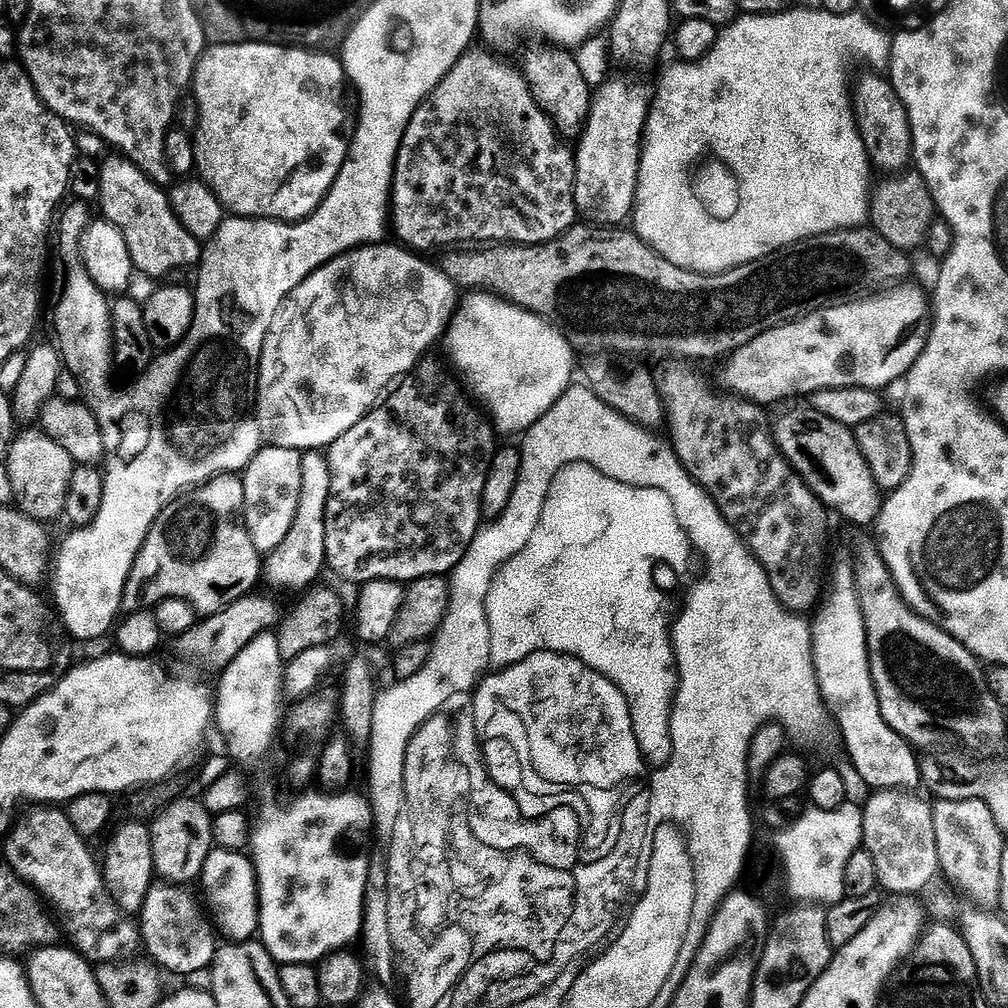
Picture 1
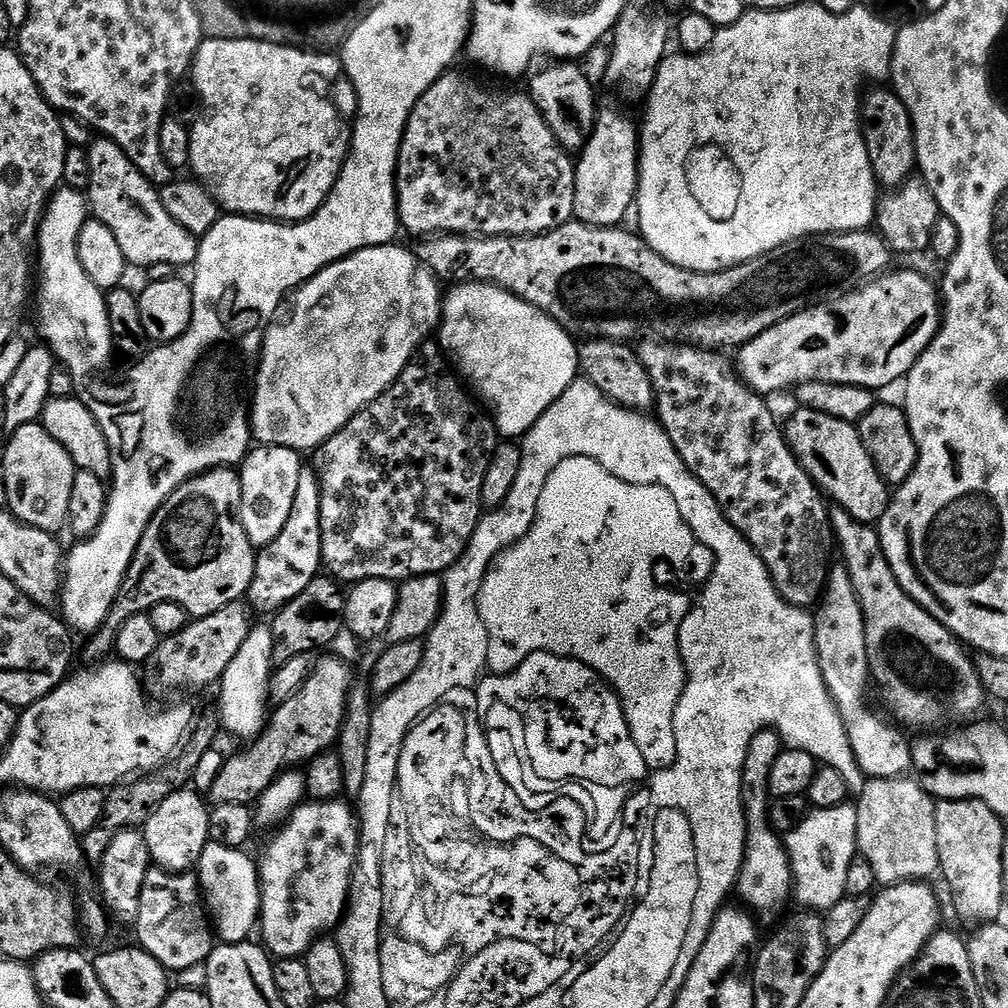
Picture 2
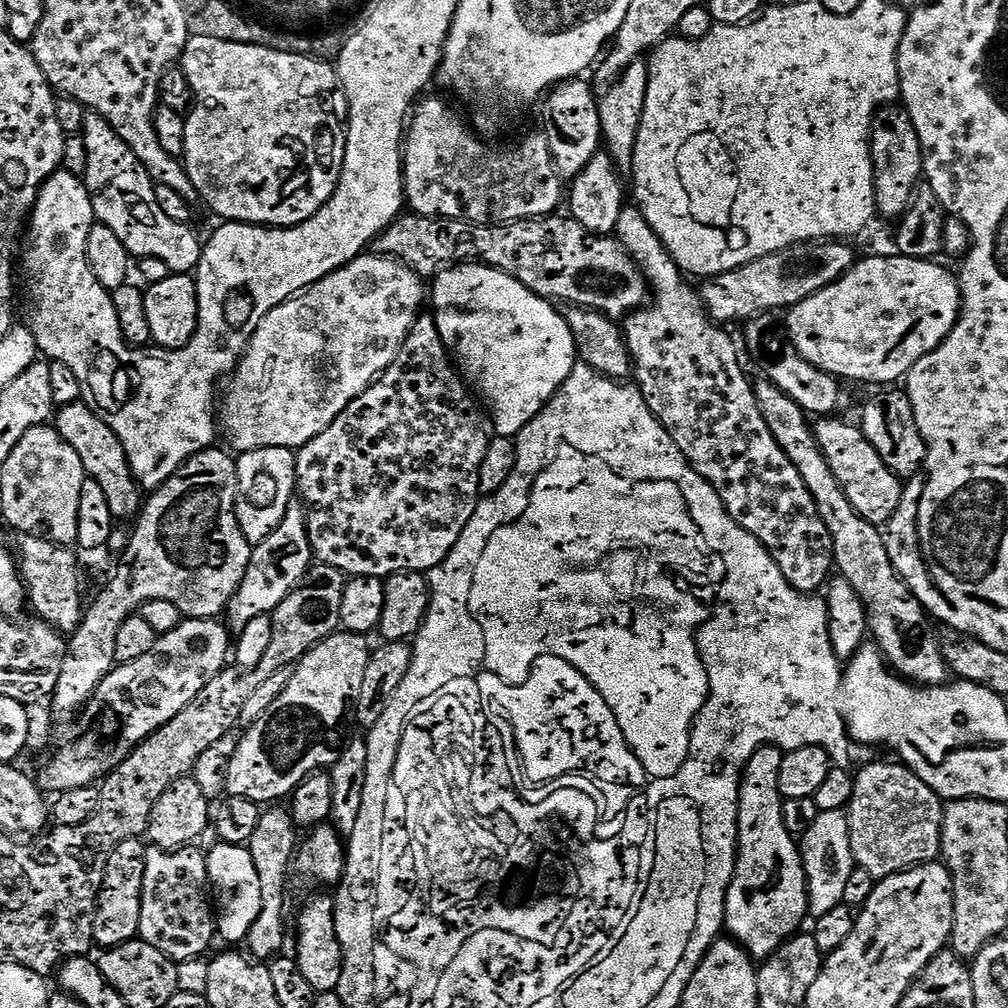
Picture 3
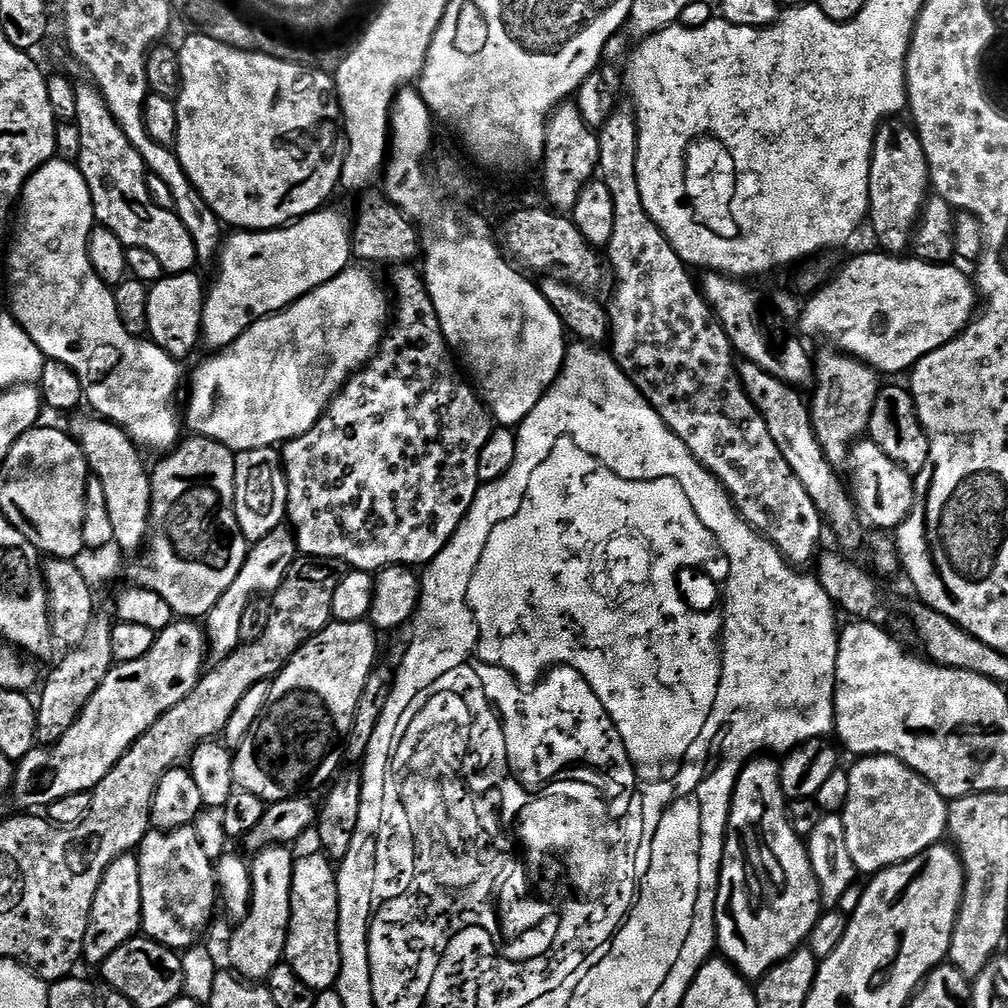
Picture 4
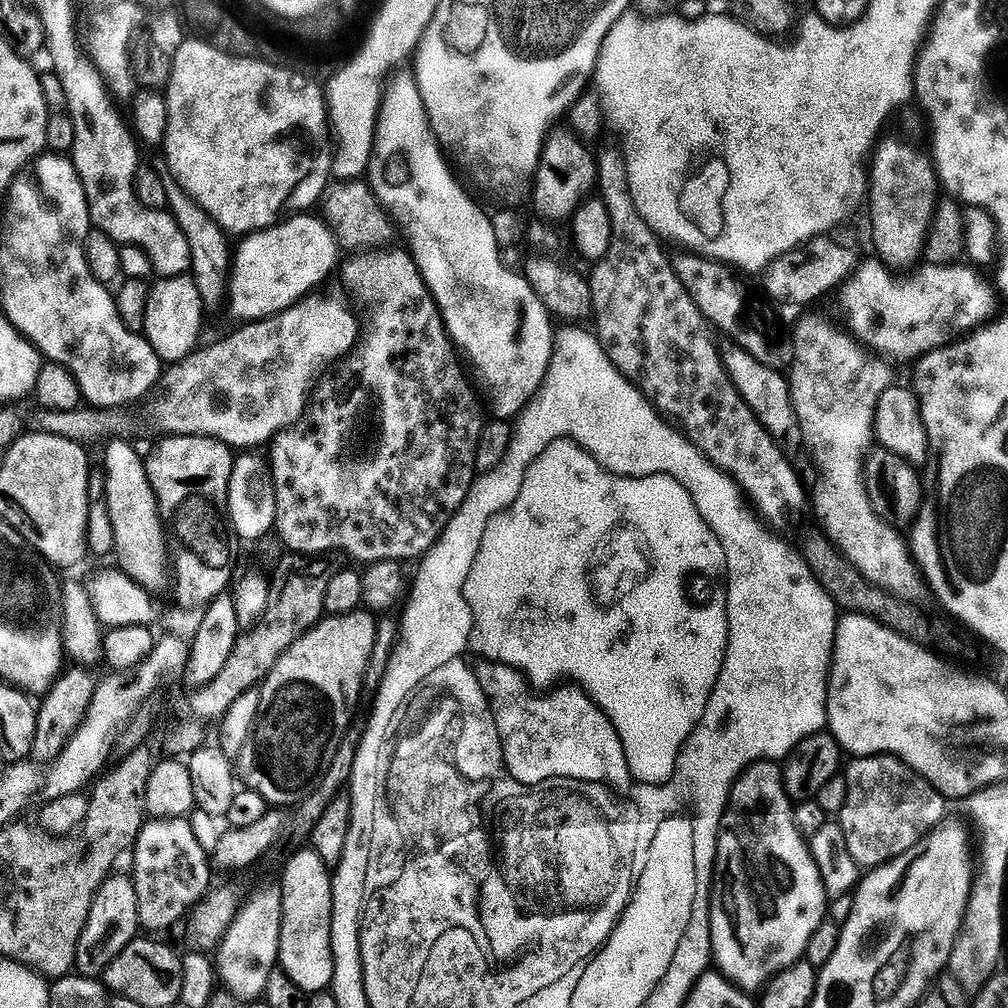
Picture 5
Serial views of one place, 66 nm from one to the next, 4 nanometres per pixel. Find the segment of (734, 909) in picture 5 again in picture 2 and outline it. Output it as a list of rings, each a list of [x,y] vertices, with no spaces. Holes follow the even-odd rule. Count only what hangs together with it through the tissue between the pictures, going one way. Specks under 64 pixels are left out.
[[[774,730],[759,732],[750,742],[742,782],[746,789],[744,811],[748,826],[748,837],[744,843],[744,865],[740,868],[738,881],[738,896],[745,900],[753,913],[780,912],[794,896],[792,862],[785,848],[785,841],[781,839],[768,819],[770,807],[769,797],[766,795],[770,770],[774,770],[774,762],[778,762],[778,754],[782,751],[780,735]]]

